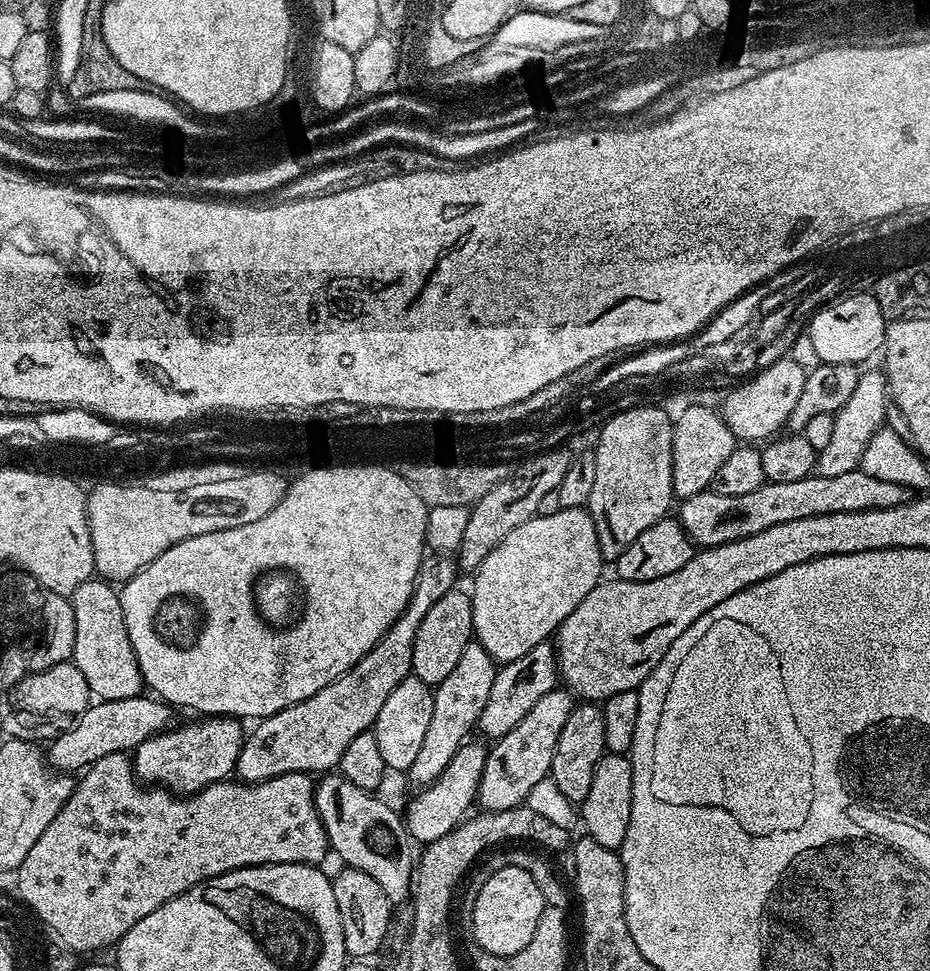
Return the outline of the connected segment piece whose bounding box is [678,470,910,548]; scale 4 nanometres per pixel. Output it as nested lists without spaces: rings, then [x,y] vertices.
[[[859,470],[850,474],[838,474],[834,478],[822,478],[813,474],[806,478],[798,478],[798,482],[766,482],[758,486],[758,490],[750,494],[737,494],[735,498],[730,498],[730,494],[718,494],[711,490],[683,497],[681,504],[684,505],[680,508],[678,519],[693,545],[713,548],[735,540],[744,540],[762,530],[770,530],[770,526],[782,526],[782,522],[798,522],[798,518],[814,518],[818,514],[846,514],[858,510],[882,510],[907,504],[910,500],[908,492],[909,489],[903,484],[886,482],[882,478],[874,478],[874,474],[866,474]]]

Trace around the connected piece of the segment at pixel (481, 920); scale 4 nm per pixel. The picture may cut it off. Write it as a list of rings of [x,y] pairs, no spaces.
[[[519,863],[508,864],[497,872],[492,872],[484,880],[484,885],[476,892],[476,901],[472,904],[472,936],[475,947],[496,955],[518,954],[530,938],[534,938],[534,930],[538,930],[538,918],[542,918],[542,910],[546,907],[542,890],[538,890],[538,882],[526,874]]]

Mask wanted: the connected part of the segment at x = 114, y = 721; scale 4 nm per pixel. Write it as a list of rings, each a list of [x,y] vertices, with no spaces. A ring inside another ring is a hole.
[[[152,694],[89,703],[87,710],[72,727],[52,737],[46,748],[46,759],[57,772],[79,773],[98,762],[98,758],[106,758],[106,754],[131,753],[142,742],[146,742],[146,738],[165,731],[173,723],[172,712],[169,705]]]

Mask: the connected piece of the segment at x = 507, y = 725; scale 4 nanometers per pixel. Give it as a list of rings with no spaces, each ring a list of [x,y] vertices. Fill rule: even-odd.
[[[545,642],[534,646],[522,658],[509,664],[499,665],[496,669],[494,686],[490,686],[490,698],[486,702],[486,710],[482,710],[479,731],[484,731],[491,738],[499,738],[510,734],[526,714],[530,714],[530,706],[542,698],[542,694],[550,694],[558,684],[558,661],[556,649],[551,643]]]

